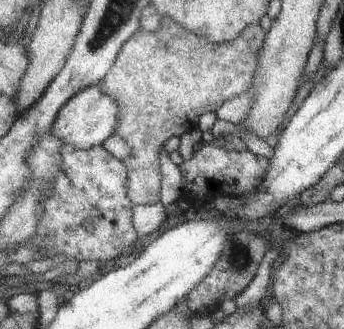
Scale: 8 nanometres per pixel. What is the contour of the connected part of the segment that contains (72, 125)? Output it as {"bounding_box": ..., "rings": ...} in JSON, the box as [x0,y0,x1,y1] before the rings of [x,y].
{"bounding_box":[53,81,120,150],"rings":[[[104,81],[87,87],[76,94],[57,115],[53,123],[53,135],[64,144],[70,144],[81,150],[102,146],[108,138],[116,134],[120,123],[119,101],[107,91]]]}

